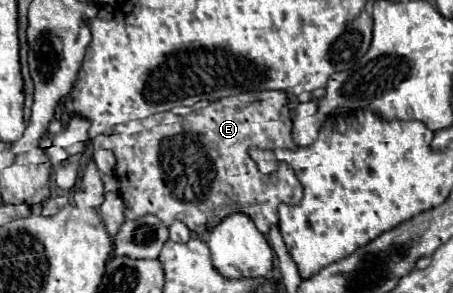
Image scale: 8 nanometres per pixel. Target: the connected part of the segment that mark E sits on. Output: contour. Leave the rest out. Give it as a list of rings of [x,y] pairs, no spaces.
[[[252,91],[252,93],[240,93],[240,95],[234,95],[234,97],[226,97],[226,99],[220,99],[220,101],[214,101],[210,103],[206,109],[196,109],[192,111],[190,115],[186,117],[180,117],[180,115],[174,115],[172,111],[164,111],[164,113],[156,113],[152,117],[146,117],[146,119],[136,119],[136,121],[128,121],[128,123],[122,123],[122,125],[116,125],[112,129],[112,133],[106,133],[106,135],[98,135],[92,139],[92,147],[94,149],[112,149],[112,153],[116,155],[116,179],[120,181],[120,197],[124,201],[124,217],[126,219],[136,219],[136,217],[144,217],[144,215],[156,215],[166,227],[170,227],[174,221],[182,221],[192,233],[198,233],[198,235],[204,235],[208,233],[216,223],[220,223],[224,217],[232,215],[232,213],[248,213],[252,217],[252,221],[256,223],[256,227],[260,229],[260,233],[268,235],[270,233],[270,227],[278,225],[278,205],[280,203],[288,203],[288,205],[298,205],[304,197],[304,191],[302,191],[302,185],[300,181],[296,179],[294,171],[288,167],[288,165],[280,165],[278,171],[270,173],[270,175],[262,175],[262,183],[260,183],[260,171],[256,167],[256,163],[250,159],[248,155],[248,147],[256,145],[256,147],[264,147],[264,149],[294,149],[296,143],[292,141],[292,119],[290,119],[290,111],[286,107],[288,99],[286,99],[286,93],[282,91]]]

